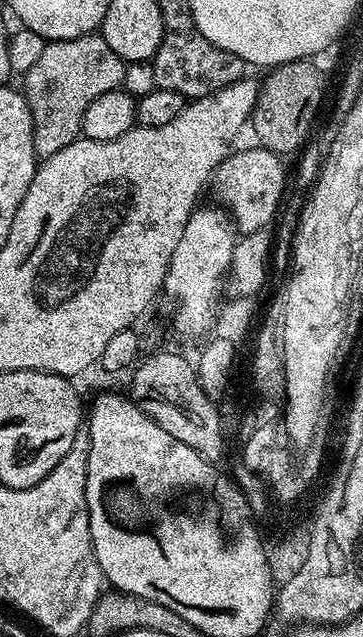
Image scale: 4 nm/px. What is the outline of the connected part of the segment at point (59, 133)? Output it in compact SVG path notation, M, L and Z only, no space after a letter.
M102 34L78 36L72 40L53 40L44 46L44 53L27 72L22 73L21 91L33 118L35 155L46 158L65 150L80 139L81 118L93 98L101 98L123 83L125 61L113 54Z

